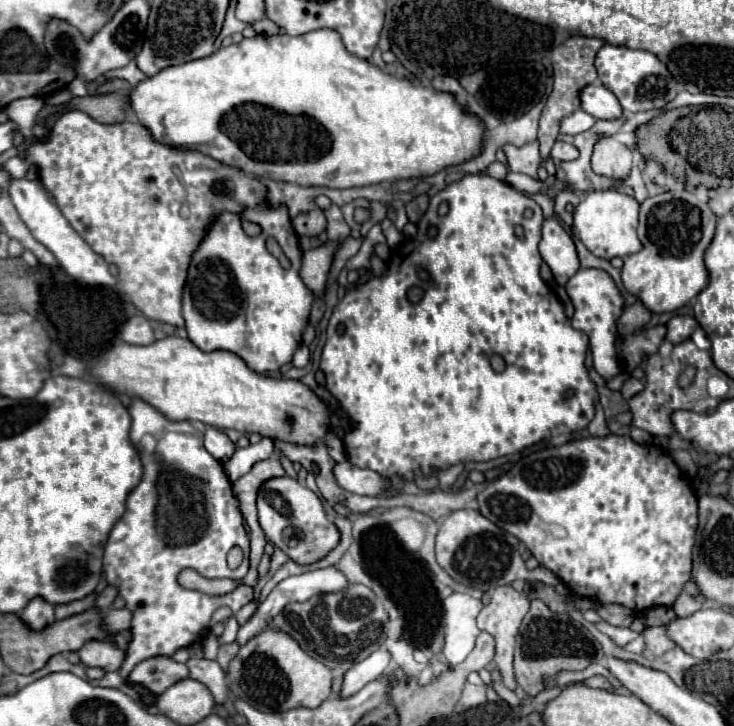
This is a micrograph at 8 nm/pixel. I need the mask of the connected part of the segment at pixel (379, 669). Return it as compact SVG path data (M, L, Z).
M380 647L378 651L374 651L372 655L368 655L364 661L352 665L346 673L344 673L344 685L340 695L348 697L354 695L356 691L360 691L366 683L374 681L376 677L380 677L388 667L392 665L392 655L388 649Z

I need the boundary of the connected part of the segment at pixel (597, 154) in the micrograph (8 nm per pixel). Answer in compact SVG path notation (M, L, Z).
M600 139L594 147L592 169L598 175L624 181L632 171L632 149L614 139Z

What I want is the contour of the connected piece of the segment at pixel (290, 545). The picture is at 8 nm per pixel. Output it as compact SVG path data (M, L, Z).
M276 477L260 487L258 519L266 539L300 565L310 565L324 559L340 543L340 531L326 517L322 501L292 477Z

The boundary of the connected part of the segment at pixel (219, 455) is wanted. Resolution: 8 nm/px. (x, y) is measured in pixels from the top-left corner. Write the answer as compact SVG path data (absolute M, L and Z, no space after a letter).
M214 427L206 429L206 433L204 433L204 447L220 463L226 463L234 455L234 451L236 451L236 445L226 437L226 433L222 433L220 429L214 429Z

